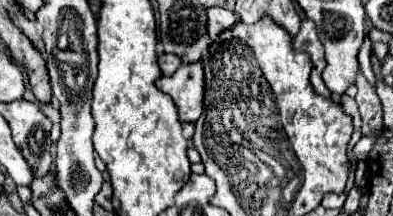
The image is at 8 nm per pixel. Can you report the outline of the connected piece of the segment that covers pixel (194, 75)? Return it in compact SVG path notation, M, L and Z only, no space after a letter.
M202 63L180 65L174 75L160 77L156 87L170 95L176 109L178 119L194 123L202 115L202 99L204 99L204 71Z

